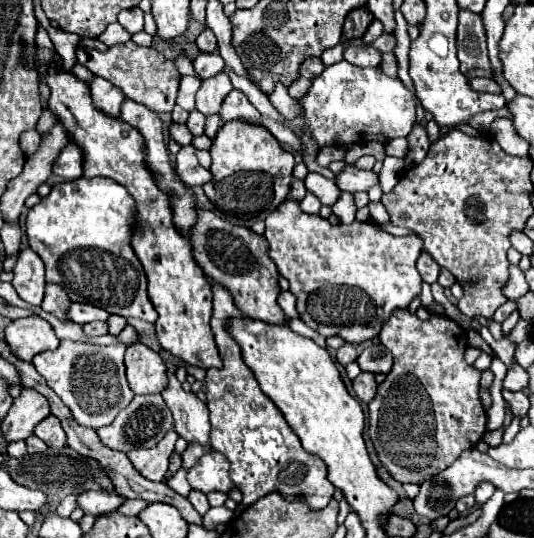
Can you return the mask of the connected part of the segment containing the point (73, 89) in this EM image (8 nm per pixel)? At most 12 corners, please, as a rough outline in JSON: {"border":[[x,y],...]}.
{"border":[[51,62],[49,108],[137,204],[141,260],[161,346],[221,368],[213,292],[143,166],[143,138],[101,114],[89,84]]}

